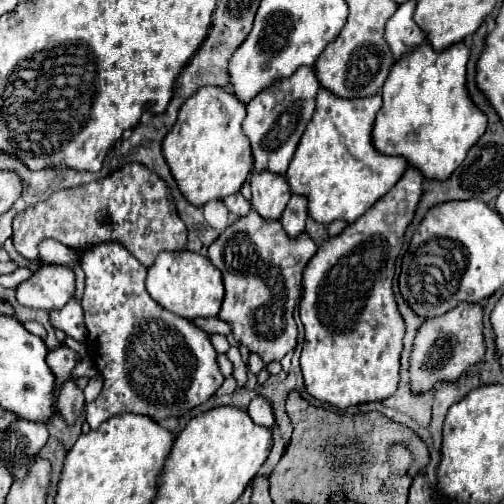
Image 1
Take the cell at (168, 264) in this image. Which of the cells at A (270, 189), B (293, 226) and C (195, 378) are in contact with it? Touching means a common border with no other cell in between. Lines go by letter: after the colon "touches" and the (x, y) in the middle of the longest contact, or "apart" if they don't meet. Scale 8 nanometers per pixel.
A: apart
B: apart
C: touches (160, 304)

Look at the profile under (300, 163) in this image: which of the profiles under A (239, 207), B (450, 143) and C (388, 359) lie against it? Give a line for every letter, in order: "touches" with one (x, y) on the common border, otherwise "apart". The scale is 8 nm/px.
A: apart
B: touches (372, 138)
C: touches (381, 197)

